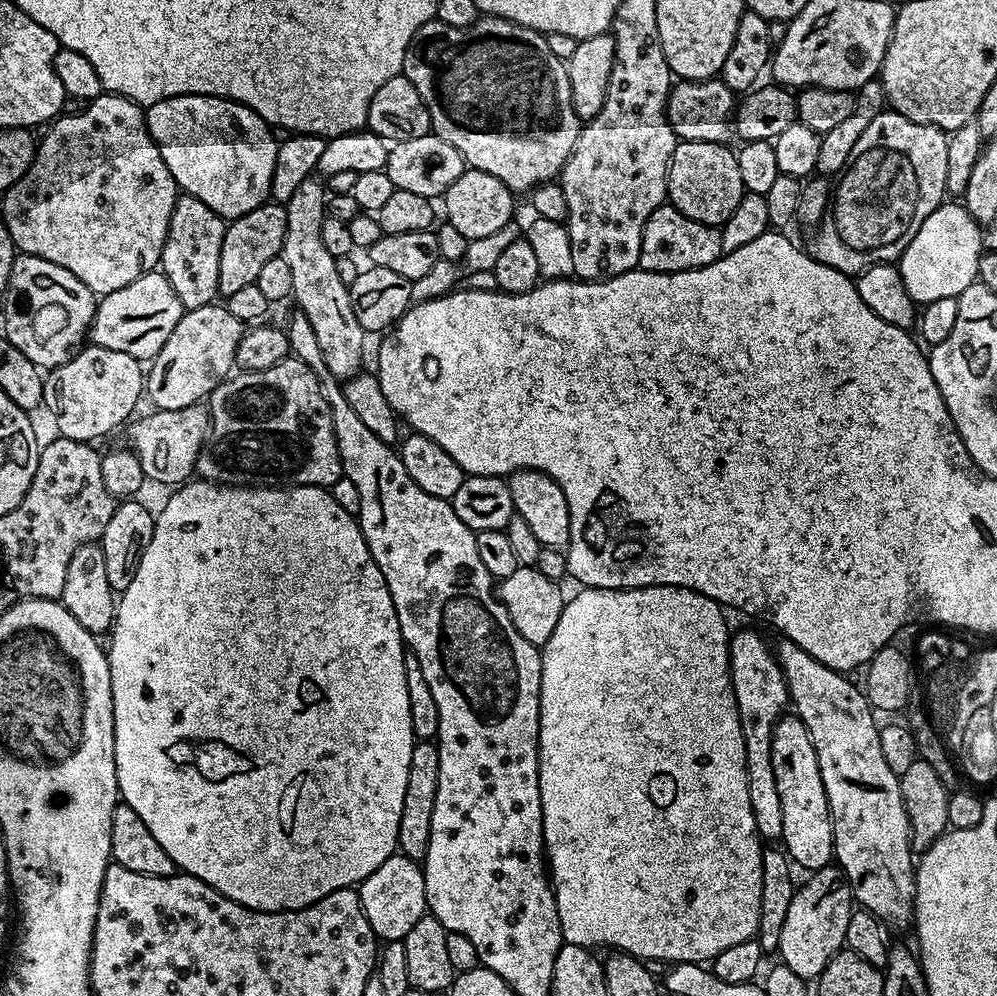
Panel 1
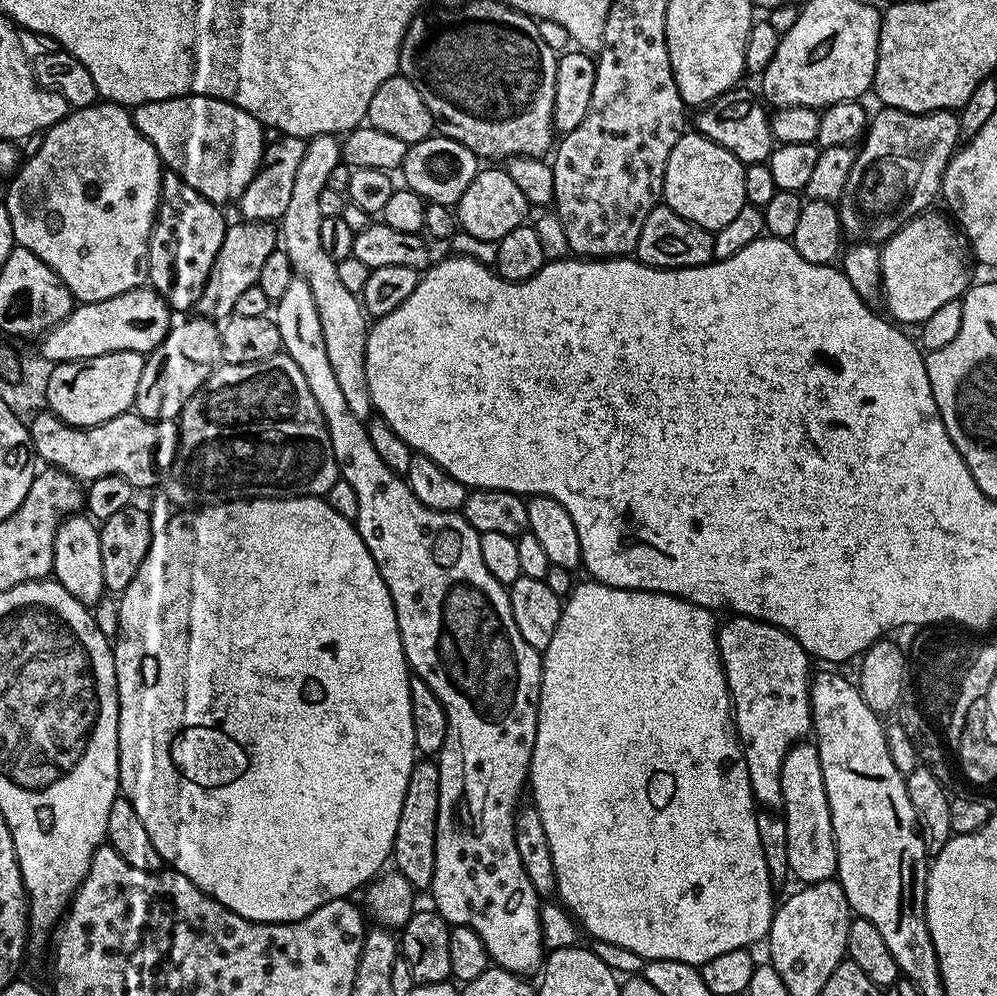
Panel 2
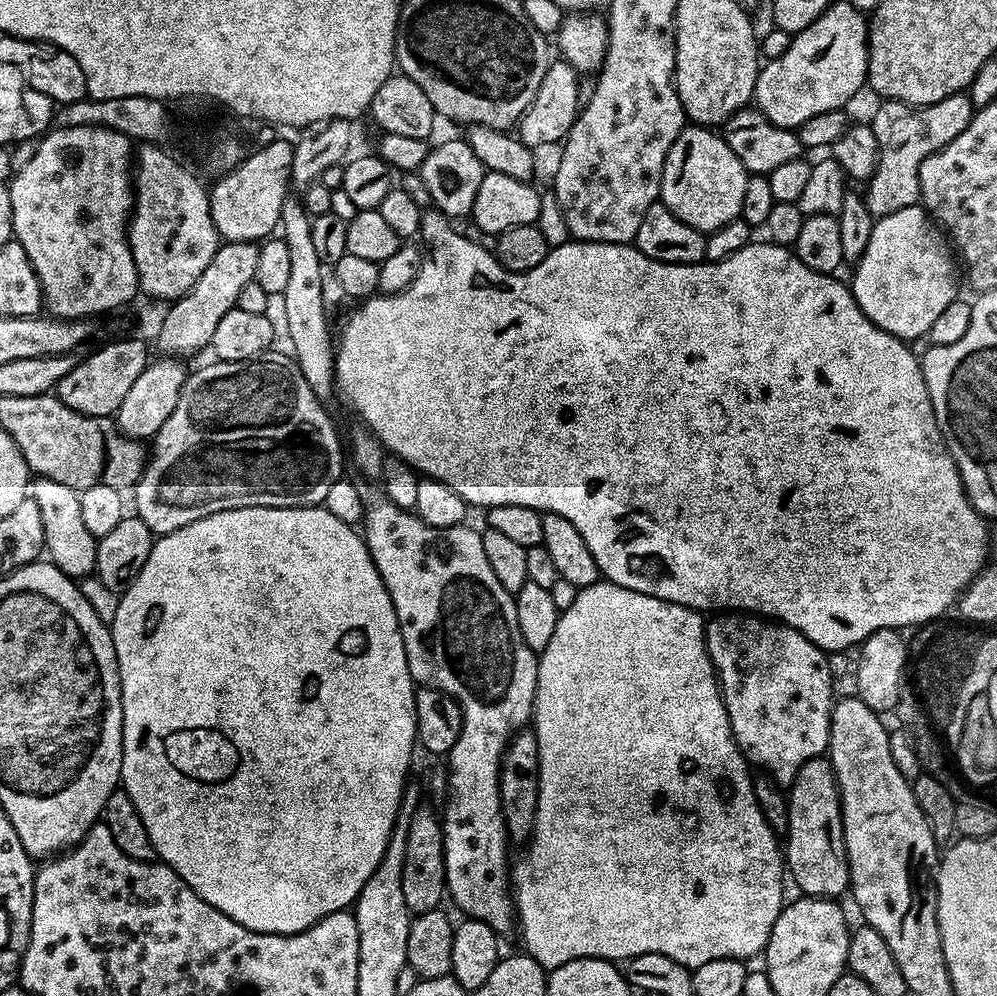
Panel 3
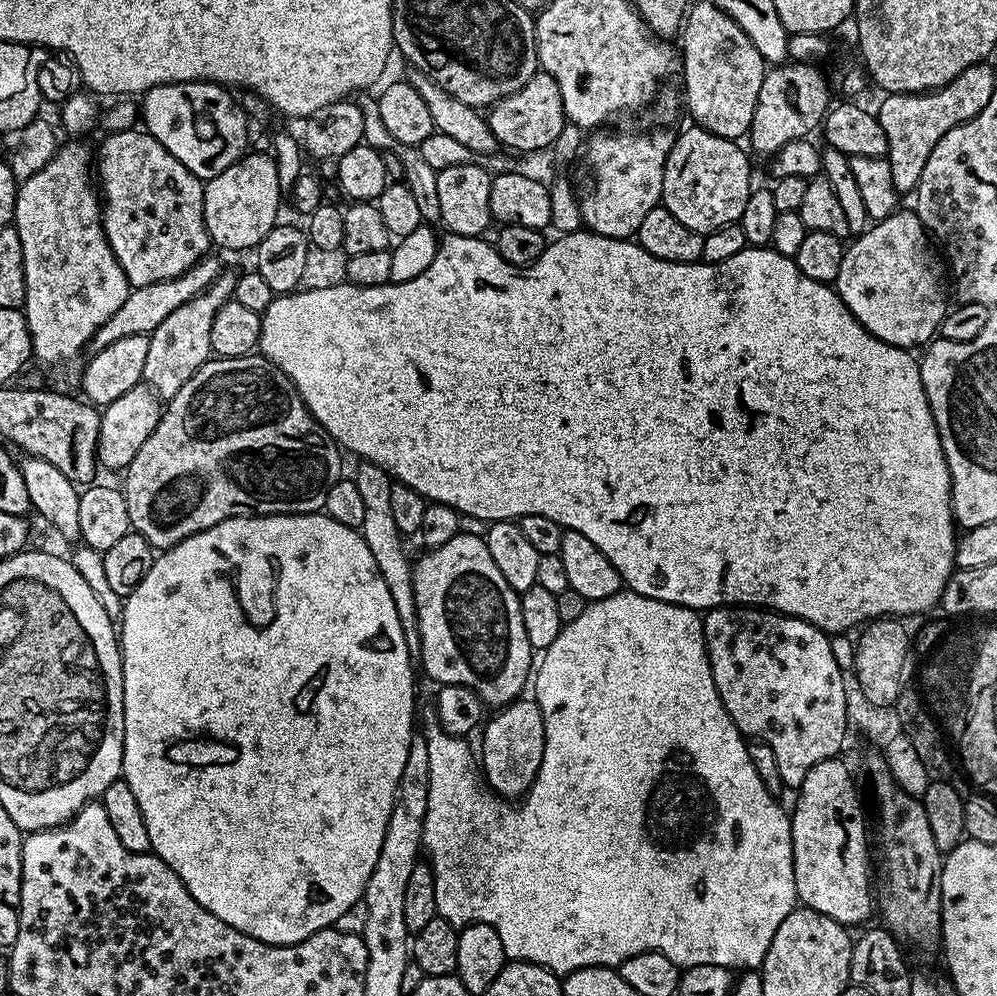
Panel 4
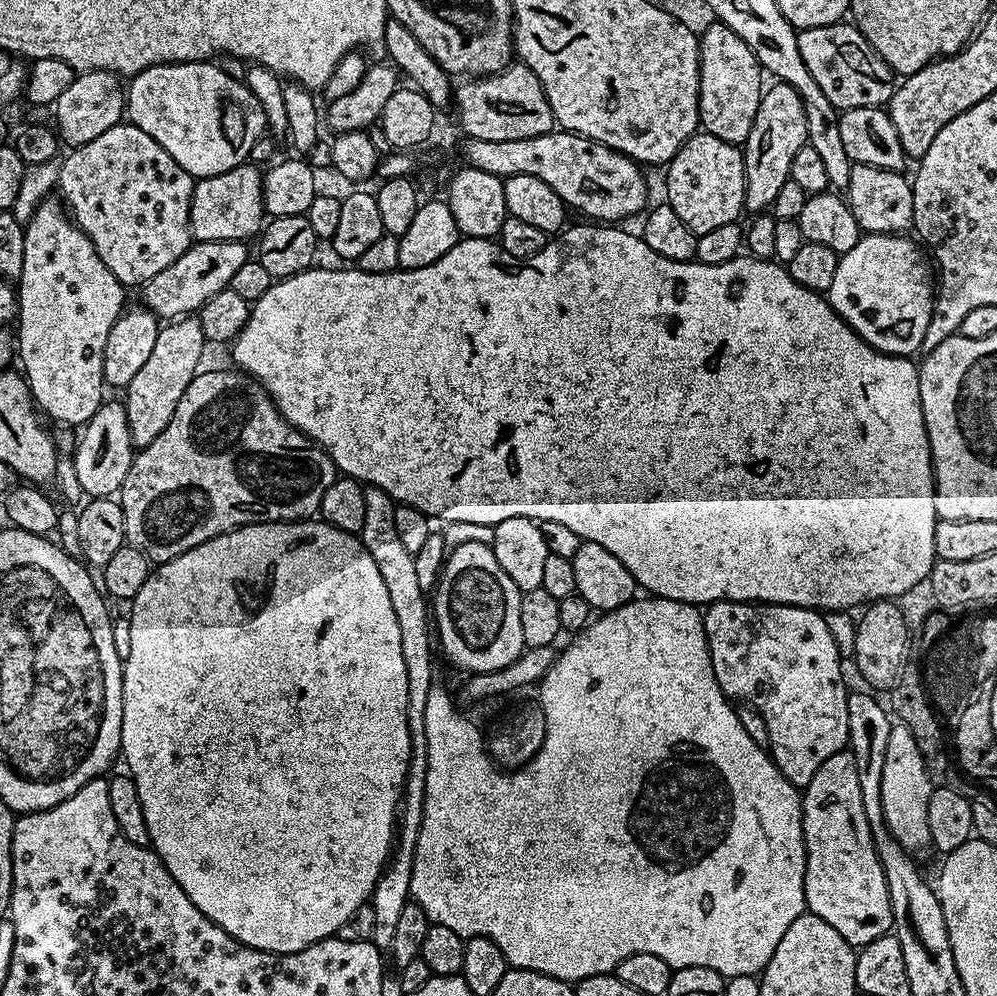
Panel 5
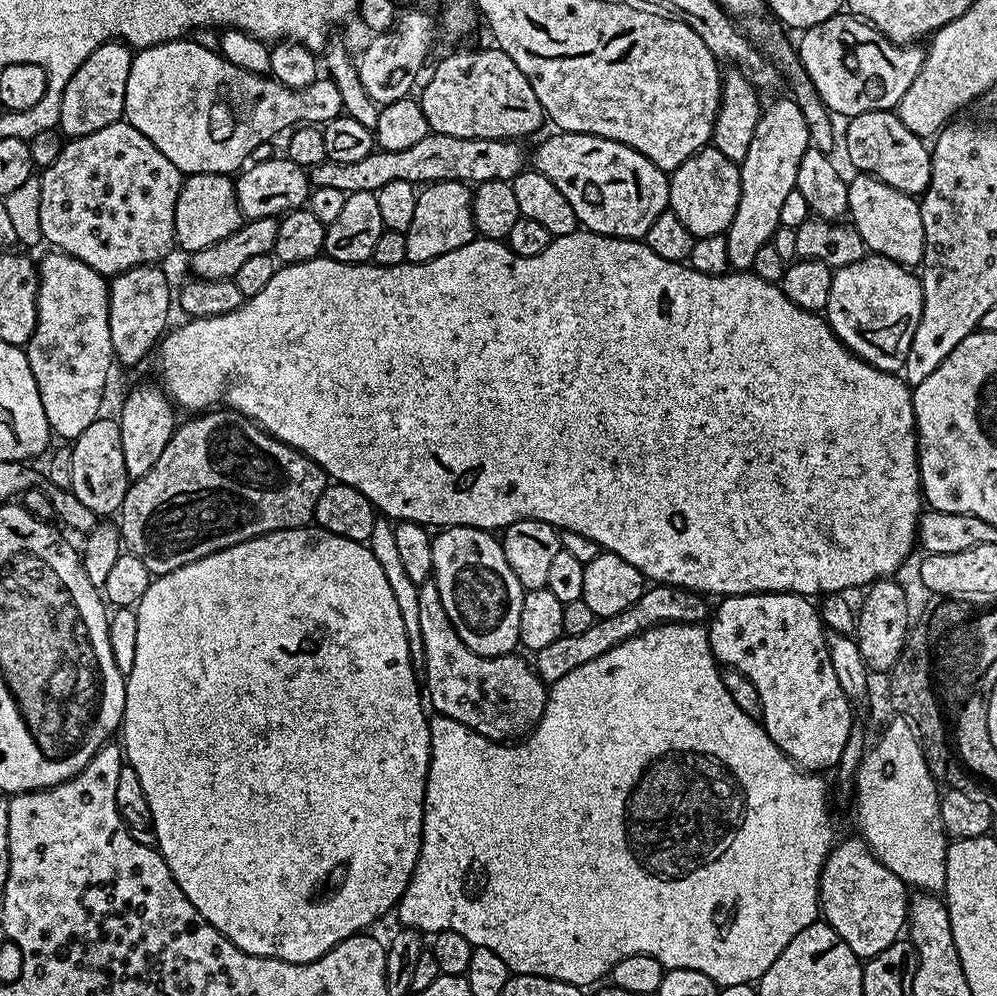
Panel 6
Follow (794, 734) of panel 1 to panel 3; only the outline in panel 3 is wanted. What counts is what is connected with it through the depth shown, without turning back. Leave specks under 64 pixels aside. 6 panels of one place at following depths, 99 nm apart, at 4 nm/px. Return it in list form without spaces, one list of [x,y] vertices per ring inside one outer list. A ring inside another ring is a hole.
[[[815,756],[806,761],[798,778],[794,778],[788,797],[788,831],[786,833],[786,872],[801,889],[805,896],[822,896],[840,898],[850,888],[848,879],[848,851],[844,845],[844,827],[840,816],[840,787],[836,785],[836,775],[832,769],[831,759]]]

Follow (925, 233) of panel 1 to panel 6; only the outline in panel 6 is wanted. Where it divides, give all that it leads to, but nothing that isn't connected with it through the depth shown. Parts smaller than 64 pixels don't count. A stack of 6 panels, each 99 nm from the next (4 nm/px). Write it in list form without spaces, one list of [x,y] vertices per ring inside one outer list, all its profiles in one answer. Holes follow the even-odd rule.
[[[868,254],[863,260],[837,268],[832,273],[830,302],[826,309],[828,325],[855,356],[860,356],[867,364],[883,372],[899,373],[903,369],[906,354],[910,354],[910,342],[914,342],[914,330],[918,330],[920,325],[924,286],[921,277],[912,272],[915,271],[911,267],[890,258]]]

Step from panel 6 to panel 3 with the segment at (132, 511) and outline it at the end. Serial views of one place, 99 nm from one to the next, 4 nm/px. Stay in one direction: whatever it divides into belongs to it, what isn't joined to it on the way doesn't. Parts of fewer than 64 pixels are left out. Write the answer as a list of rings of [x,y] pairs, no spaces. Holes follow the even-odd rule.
[[[269,350],[260,356],[255,356],[242,362],[226,362],[216,360],[208,364],[205,368],[200,368],[196,373],[189,375],[184,381],[184,389],[178,398],[178,406],[174,406],[174,414],[166,418],[164,425],[156,431],[154,443],[150,448],[150,455],[146,460],[144,473],[140,476],[134,489],[136,495],[135,515],[150,526],[150,530],[157,537],[170,534],[182,526],[190,526],[190,522],[198,522],[198,518],[206,518],[215,512],[222,510],[238,510],[239,508],[249,508],[250,506],[266,506],[267,508],[315,508],[323,505],[326,493],[330,491],[330,486],[338,482],[345,475],[344,460],[346,464],[346,452],[340,449],[340,436],[336,433],[336,424],[328,417],[325,405],[318,399],[310,383],[306,382],[302,370],[287,351],[276,352]]]

